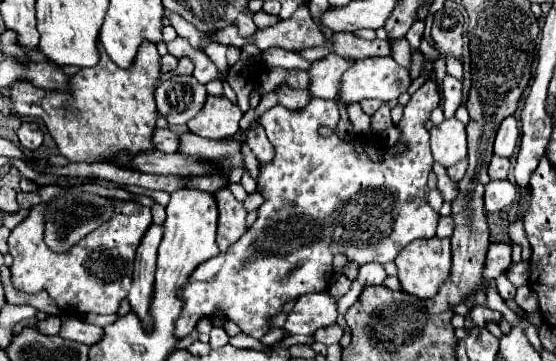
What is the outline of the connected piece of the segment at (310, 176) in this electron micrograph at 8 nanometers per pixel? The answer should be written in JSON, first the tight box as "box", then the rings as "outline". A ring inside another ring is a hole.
{"box":[174,82,440,340],"outline":[[[424,82],[412,94],[398,124],[398,128],[402,130],[402,142],[408,142],[408,150],[400,156],[390,156],[388,148],[380,148],[384,164],[372,162],[366,156],[364,136],[358,136],[354,142],[346,144],[336,134],[318,134],[320,126],[336,128],[336,100],[312,98],[310,104],[302,110],[288,110],[280,104],[266,110],[258,122],[266,130],[266,136],[276,150],[276,156],[272,164],[260,166],[258,190],[264,196],[264,204],[258,208],[258,220],[224,254],[218,254],[212,260],[200,264],[192,272],[188,284],[176,292],[176,296],[184,302],[184,308],[174,326],[176,338],[186,338],[202,316],[210,318],[216,312],[222,312],[228,320],[238,324],[244,334],[260,340],[270,330],[268,318],[278,314],[288,300],[294,300],[302,294],[328,290],[328,284],[332,280],[332,258],[336,254],[346,254],[348,260],[354,260],[358,264],[386,264],[392,262],[398,252],[412,240],[436,236],[440,214],[434,212],[428,204],[426,178],[432,172],[434,158],[430,154],[428,130],[424,128],[424,122],[430,118],[432,108],[436,108],[438,104],[440,98],[436,92],[436,84]]]}

